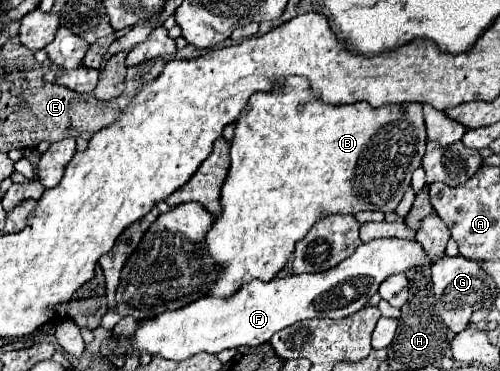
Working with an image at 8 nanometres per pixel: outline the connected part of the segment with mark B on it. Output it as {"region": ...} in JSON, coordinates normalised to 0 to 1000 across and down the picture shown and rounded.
{"region":[[[578,208],[570,235],[558,245],[542,245],[542,251],[510,251],[498,267],[498,294],[486,299],[478,310],[478,321],[470,326],[470,364],[466,380],[458,391],[458,423],[462,423],[462,445],[454,461],[454,477],[446,488],[442,504],[442,526],[438,526],[438,553],[442,553],[442,574],[430,585],[422,617],[410,633],[410,660],[414,660],[414,682],[422,698],[430,698],[430,714],[438,725],[438,752],[422,768],[422,779],[410,790],[410,801],[442,801],[442,806],[458,806],[462,795],[470,795],[470,784],[478,784],[474,774],[486,774],[490,763],[498,763],[502,752],[550,752],[558,741],[558,730],[574,714],[582,682],[590,677],[590,660],[598,644],[606,644],[606,633],[614,633],[614,623],[642,596],[654,580],[706,580],[714,569],[790,569],[790,558],[798,553],[810,509],[822,493],[822,466],[842,445],[842,423],[850,412],[850,385],[854,385],[854,364],[850,364],[850,332],[846,332],[846,299],[842,299],[842,278],[802,278],[802,283],[770,283],[770,288],[742,288],[738,278],[702,278],[702,283],[646,283],[638,278],[618,245],[614,245],[618,224],[614,213],[602,208]]]}

